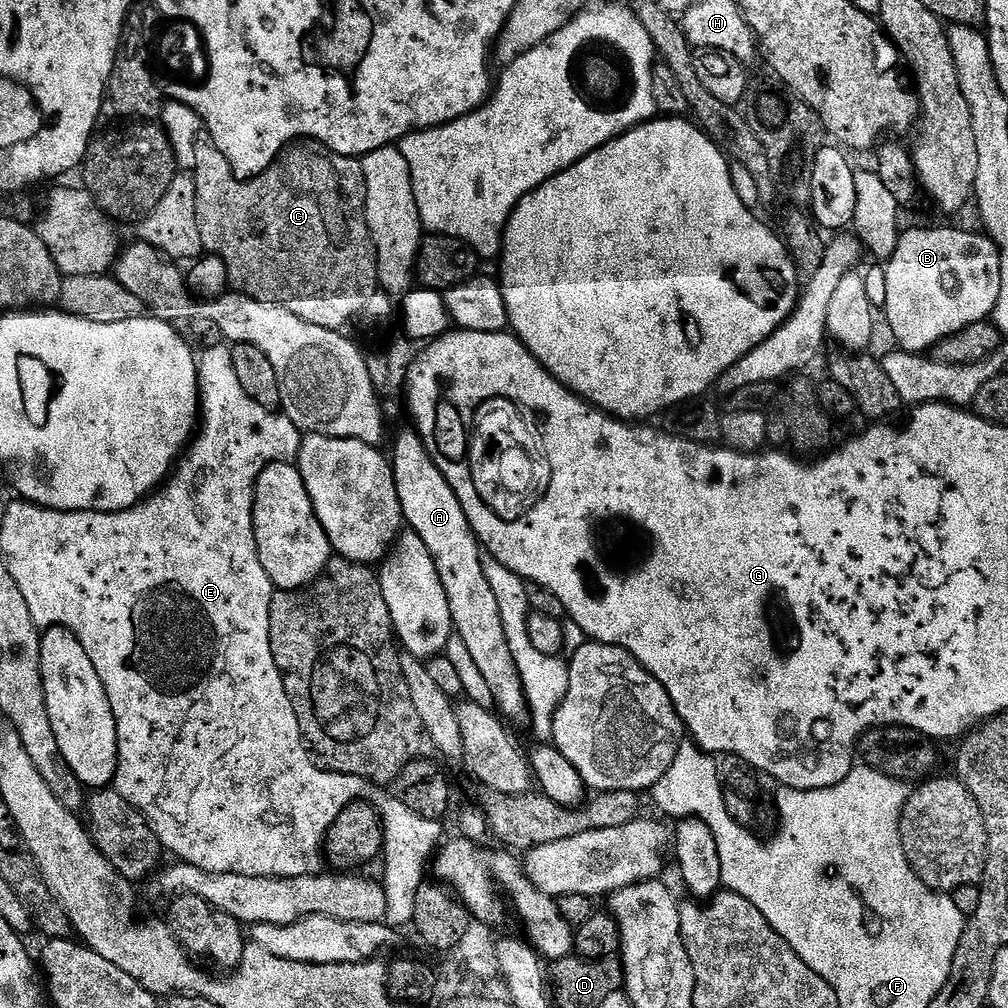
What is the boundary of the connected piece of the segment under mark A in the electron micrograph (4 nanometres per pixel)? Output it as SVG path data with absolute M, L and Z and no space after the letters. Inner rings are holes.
M416 431L397 434L396 445L390 451L390 463L398 490L398 502L402 502L405 525L416 532L422 542L426 542L426 550L430 550L434 558L438 578L442 578L442 586L450 602L450 618L455 635L466 642L466 650L470 650L474 666L478 666L478 671L482 673L499 715L509 725L527 725L530 709L528 694L524 691L524 678L502 626L498 598L494 598L494 590L490 590L490 582L486 582L486 574L482 570L482 545L472 532L462 510L462 502L458 502L450 482L446 482L442 470L438 470L434 458L430 458Z

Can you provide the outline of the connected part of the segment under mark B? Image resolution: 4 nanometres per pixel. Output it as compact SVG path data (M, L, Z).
M912 228L901 231L896 241L896 249L887 257L886 267L886 304L883 306L882 315L888 319L888 328L897 340L899 347L905 352L917 354L927 353L942 338L950 334L958 334L958 330L966 330L966 326L974 326L974 322L982 322L991 317L994 306L998 302L998 290L1002 290L1002 266L1000 265L1000 250L996 247L991 236L983 231L967 232L964 228Z

